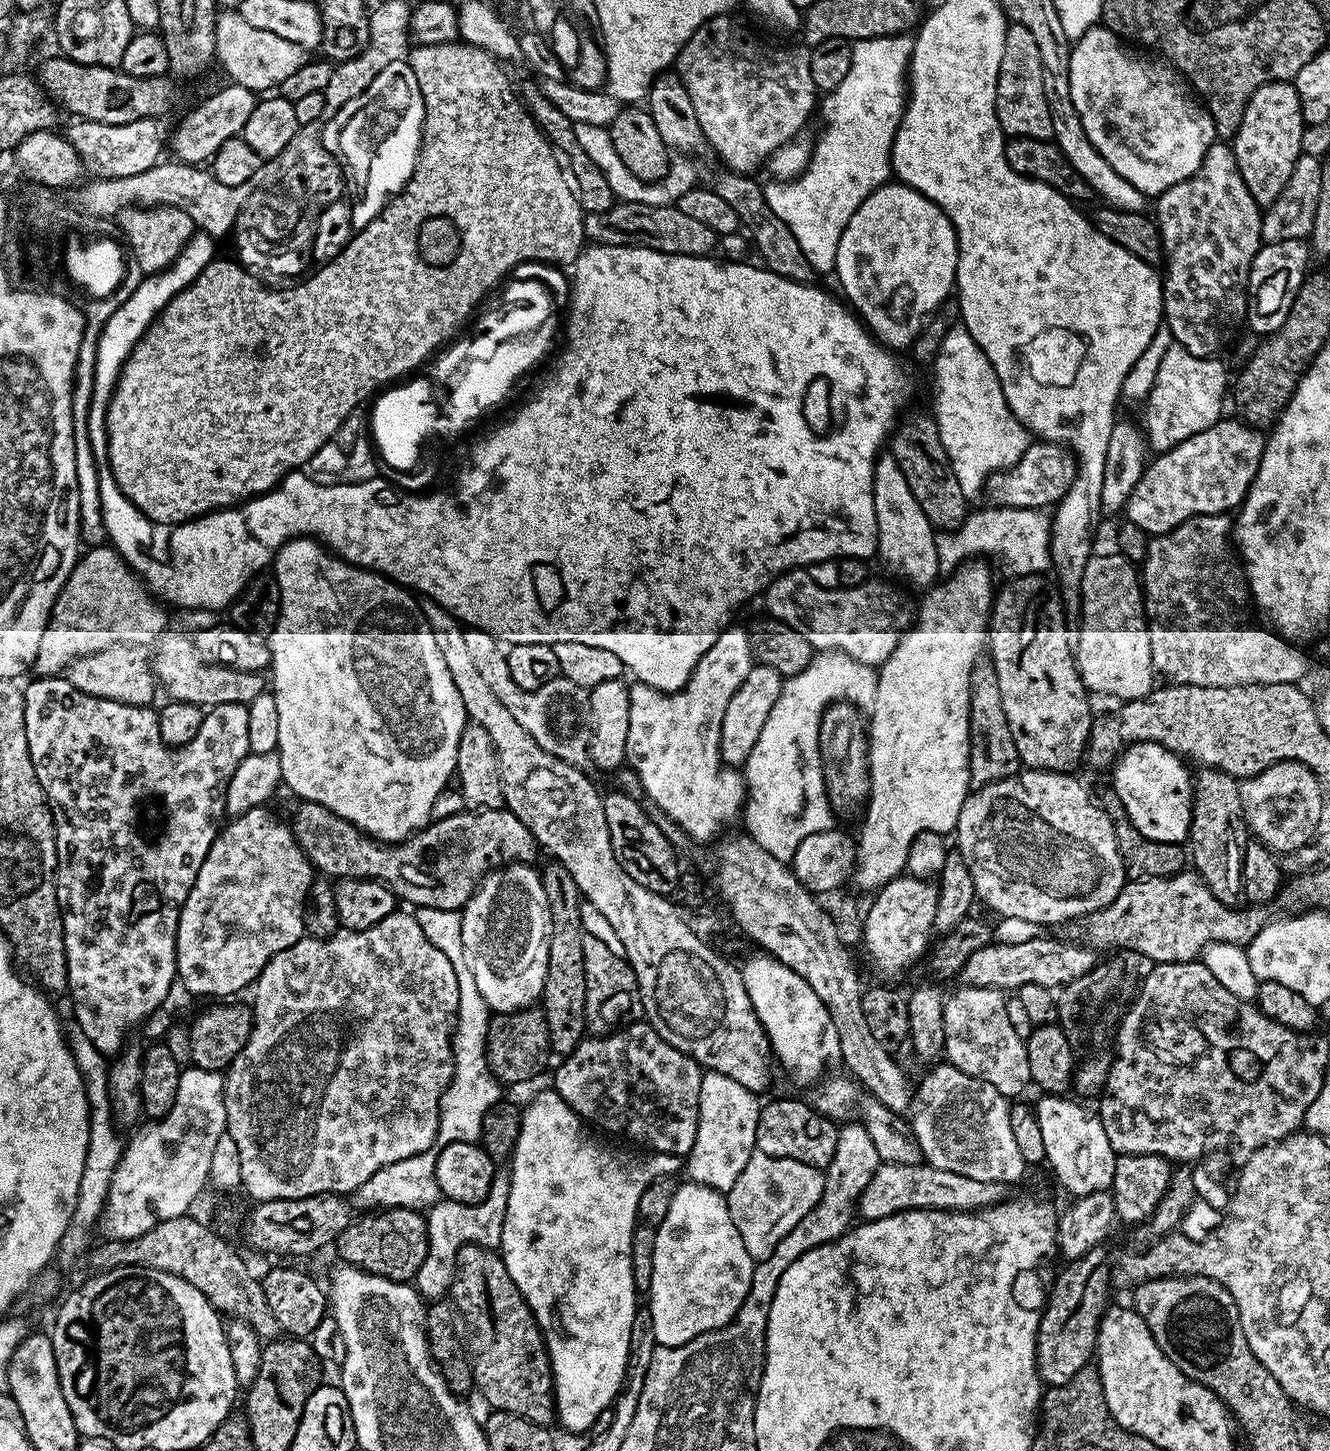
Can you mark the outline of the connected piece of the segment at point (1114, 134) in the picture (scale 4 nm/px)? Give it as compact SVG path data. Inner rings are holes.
M1103 26L1086 30L1086 34L1082 34L1082 38L1071 45L1070 99L1074 102L1074 110L1078 110L1078 118L1082 122L1082 130L1086 130L1086 138L1090 138L1094 150L1098 150L1098 154L1102 154L1102 158L1106 158L1106 162L1110 162L1112 169L1122 178L1126 178L1126 182L1133 184L1141 194L1145 197L1152 196L1151 198L1156 198L1159 197L1160 193L1165 192L1167 188L1182 182L1186 178L1190 178L1198 170L1202 158L1208 152L1208 147L1217 139L1216 127L1210 118L1208 109L1204 107L1203 103L1198 102L1195 91L1190 87L1188 81L1184 79L1183 75L1176 71L1175 64L1164 58L1155 60L1152 57L1155 55L1152 54L1139 56L1132 48L1135 47L1129 46L1116 33Z

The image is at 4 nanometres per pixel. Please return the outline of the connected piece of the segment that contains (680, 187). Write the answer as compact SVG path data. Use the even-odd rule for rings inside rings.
M573 124L572 129L574 130L574 138L578 138L582 150L586 150L590 162L594 162L594 166L598 166L598 170L602 170L602 174L606 176L606 182L610 184L610 190L617 201L625 204L649 204L650 206L675 205L679 196L686 194L691 188L697 187L696 168L688 161L691 159L687 155L677 155L669 163L668 172L662 179L649 182L630 174L630 170L626 170L622 158L618 158L614 146L610 142L610 134L605 125Z

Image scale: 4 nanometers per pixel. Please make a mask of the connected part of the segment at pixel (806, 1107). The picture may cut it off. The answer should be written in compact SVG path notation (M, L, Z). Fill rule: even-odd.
M772 1100L760 1109L755 1151L770 1154L774 1158L790 1158L794 1162L806 1162L810 1166L823 1170L827 1168L830 1158L834 1158L839 1133L837 1121L831 1116L823 1116L811 1103L803 1104L800 1100Z

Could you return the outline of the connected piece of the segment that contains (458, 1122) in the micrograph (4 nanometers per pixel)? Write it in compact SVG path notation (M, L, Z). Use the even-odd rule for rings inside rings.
M416 908L414 912L418 926L422 926L422 934L450 958L454 970L458 974L458 1010L456 1026L452 1037L452 1053L456 1059L452 1081L440 1100L440 1125L436 1135L435 1146L426 1149L422 1154L414 1154L402 1162L394 1162L378 1174L370 1174L362 1186L358 1186L350 1194L353 1205L365 1204L368 1210L386 1208L415 1208L427 1210L441 1199L440 1187L436 1181L436 1163L440 1149L454 1142L475 1144L479 1141L482 1130L482 1118L490 1106L501 1099L502 1088L495 1076L488 1069L486 1050L488 1049L488 1021L490 1010L482 998L478 985L474 983L474 974L470 974L468 963L464 960L462 946L462 922L460 912L450 910L434 910L433 908Z

